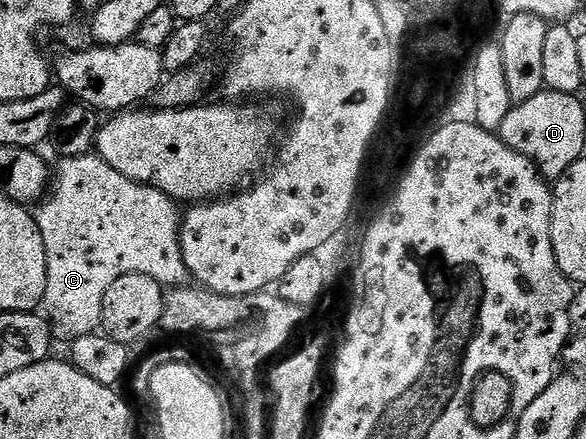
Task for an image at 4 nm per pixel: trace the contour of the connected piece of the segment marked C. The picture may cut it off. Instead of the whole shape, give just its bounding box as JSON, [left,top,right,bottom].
[35,153,191,341]

